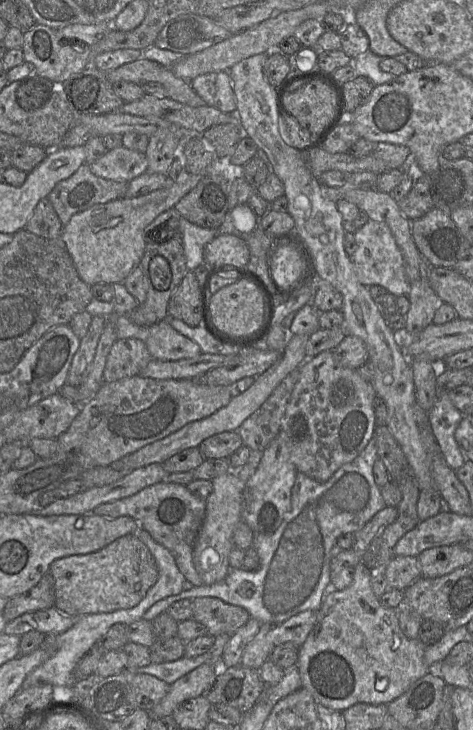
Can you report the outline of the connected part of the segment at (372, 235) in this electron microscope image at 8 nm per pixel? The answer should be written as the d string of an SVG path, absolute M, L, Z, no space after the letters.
M369 219L354 232L356 250L350 257L358 280L366 287L382 286L395 296L409 295L410 281L406 275L403 256L385 222Z

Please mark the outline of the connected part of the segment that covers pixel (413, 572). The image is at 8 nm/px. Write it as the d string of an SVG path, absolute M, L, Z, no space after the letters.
M393 556L383 569L388 589L405 591L421 577L419 560L415 556Z

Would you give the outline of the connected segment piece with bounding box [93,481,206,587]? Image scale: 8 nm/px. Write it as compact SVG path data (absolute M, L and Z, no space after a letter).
M167 481L148 486L132 496L101 504L93 511L93 514L106 518L133 518L140 528L171 552L178 569L194 587L204 585L194 567L193 551L205 513L206 500L194 496L185 485Z

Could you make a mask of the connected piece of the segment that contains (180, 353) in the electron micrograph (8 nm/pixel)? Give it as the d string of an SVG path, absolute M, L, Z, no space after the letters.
M166 320L150 327L150 335L145 344L152 358L158 360L178 361L193 358L202 353L196 342L179 333Z

